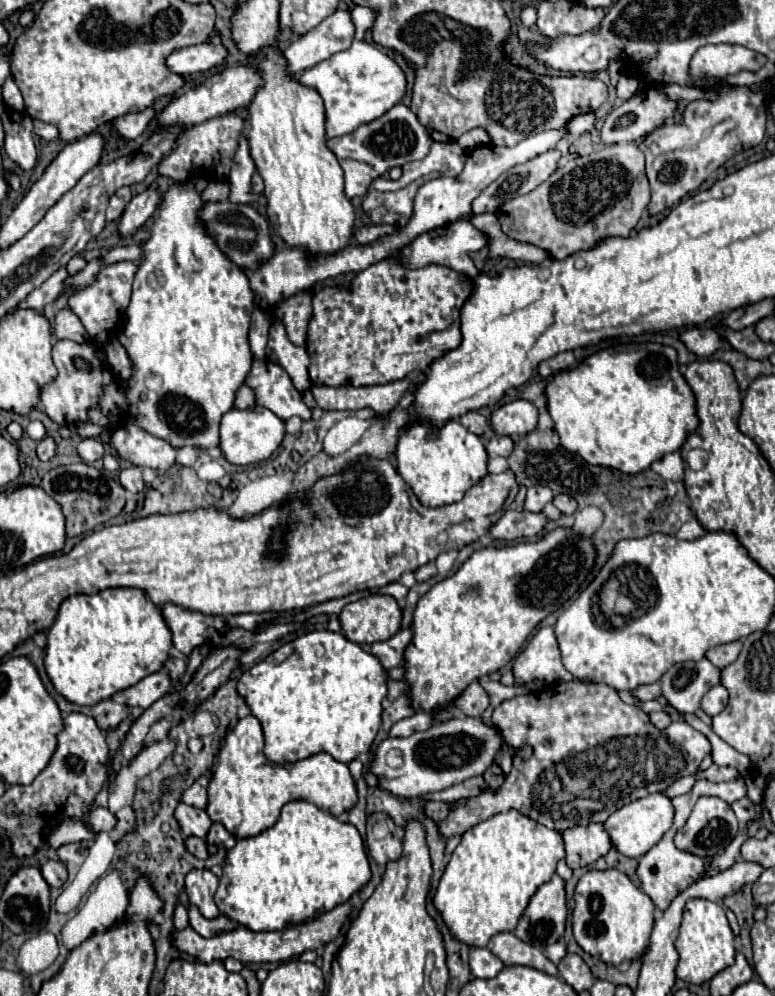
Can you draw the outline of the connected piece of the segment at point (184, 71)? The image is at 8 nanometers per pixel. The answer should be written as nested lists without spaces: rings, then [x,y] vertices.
[[[202,43],[202,45],[192,45],[180,51],[174,51],[168,57],[168,67],[176,71],[178,75],[190,75],[198,71],[208,71],[210,67],[220,65],[226,59],[228,51],[226,47],[212,45],[212,43]]]

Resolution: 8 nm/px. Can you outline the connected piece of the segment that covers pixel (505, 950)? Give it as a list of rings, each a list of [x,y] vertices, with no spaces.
[[[498,933],[490,939],[488,949],[502,959],[504,965],[526,965],[548,975],[558,975],[556,965],[544,957],[544,953],[522,939],[516,939],[514,933]]]

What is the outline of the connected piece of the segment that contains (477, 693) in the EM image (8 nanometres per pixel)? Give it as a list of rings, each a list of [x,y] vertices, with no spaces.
[[[478,681],[470,683],[452,701],[452,709],[456,709],[462,715],[468,715],[468,717],[480,717],[486,707],[488,707],[488,695],[486,695],[486,691],[482,689],[482,685]]]

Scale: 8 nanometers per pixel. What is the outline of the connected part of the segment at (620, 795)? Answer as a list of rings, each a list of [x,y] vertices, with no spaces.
[[[564,681],[528,695],[516,695],[494,709],[492,725],[502,733],[508,745],[530,745],[532,757],[514,757],[512,771],[510,775],[506,775],[498,791],[482,791],[476,797],[452,801],[448,817],[438,823],[438,833],[444,839],[462,835],[474,825],[508,809],[516,809],[522,815],[554,831],[564,831],[576,825],[588,825],[592,821],[604,823],[604,819],[608,819],[626,803],[632,803],[652,793],[664,793],[676,779],[696,775],[702,759],[708,757],[712,751],[706,735],[692,729],[684,719],[670,723],[666,729],[656,729],[650,723],[648,713],[644,713],[638,705],[626,705],[618,697],[618,693],[604,683]]]

